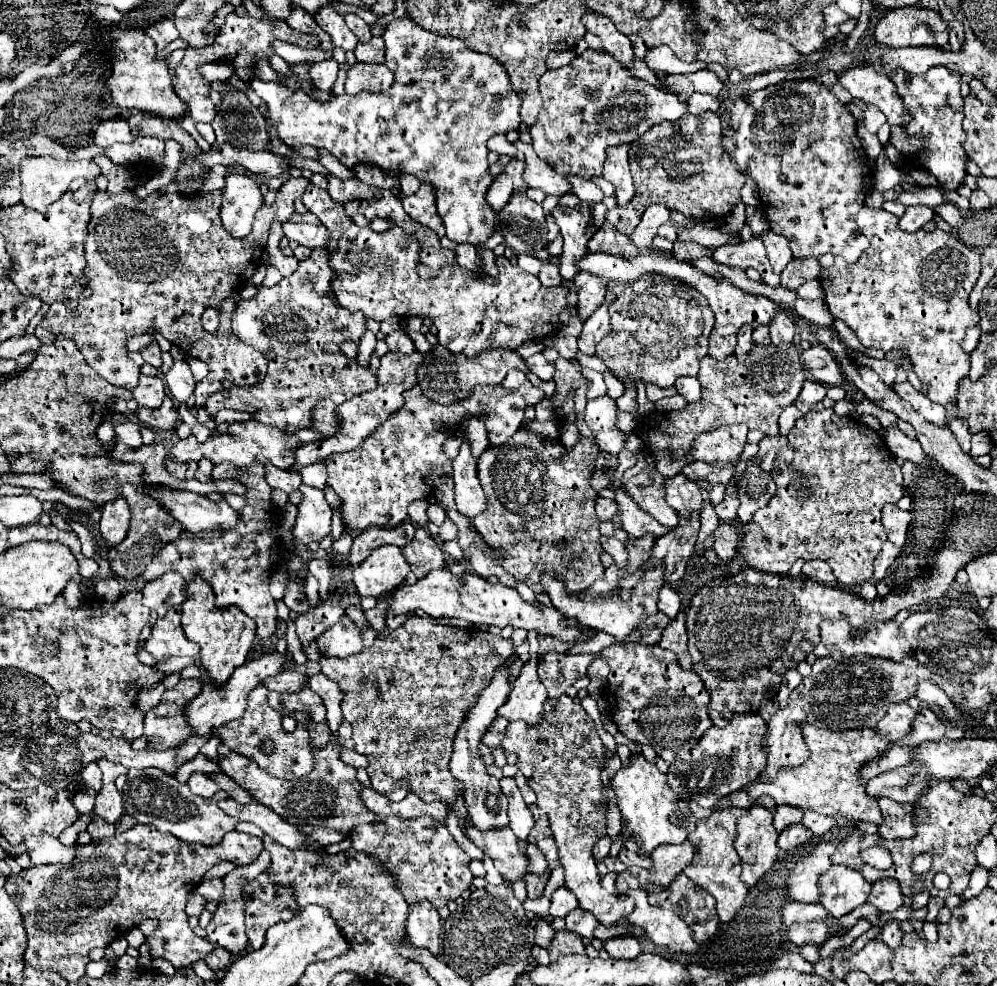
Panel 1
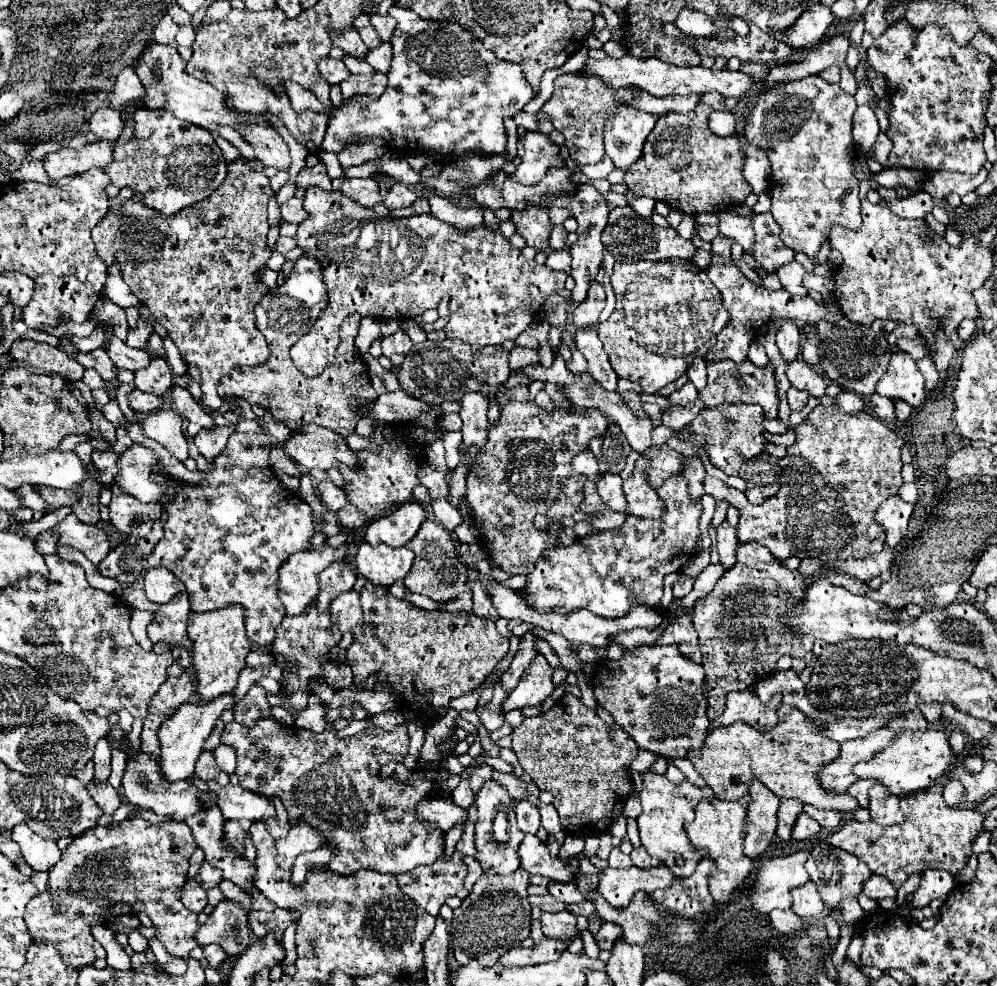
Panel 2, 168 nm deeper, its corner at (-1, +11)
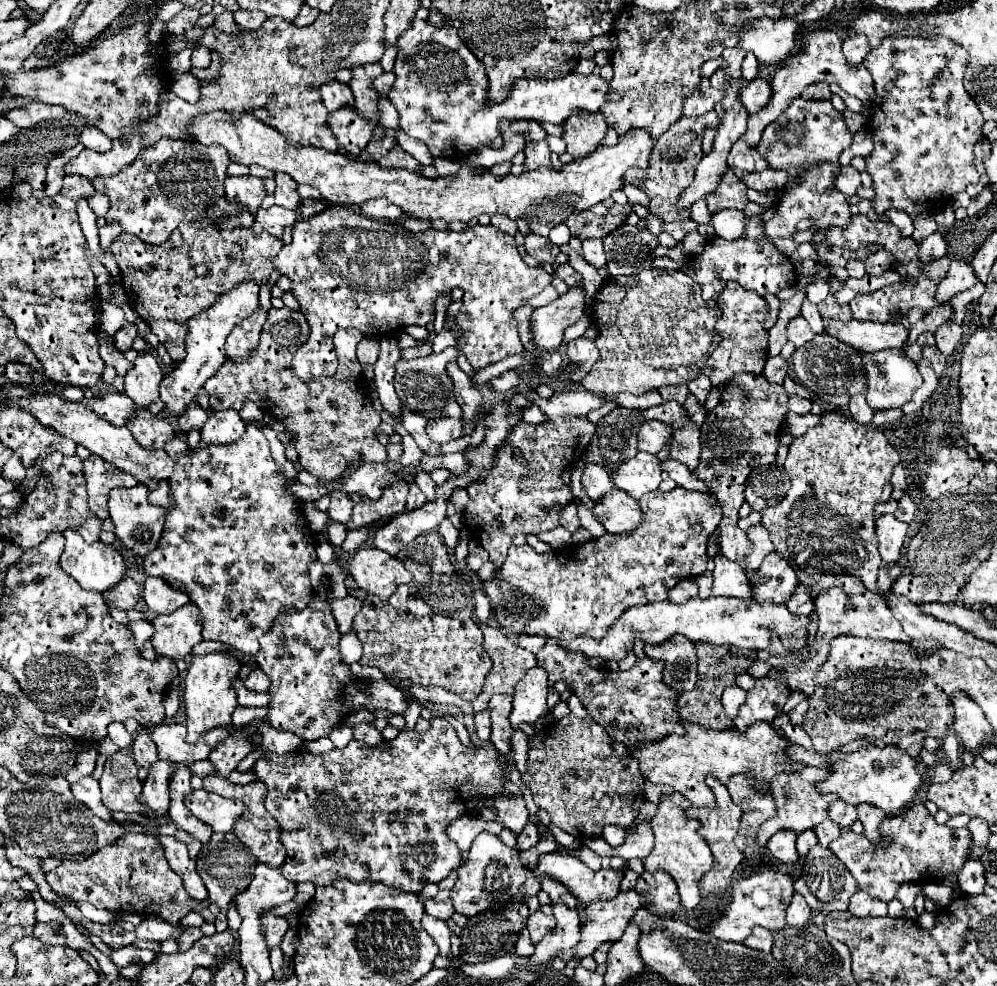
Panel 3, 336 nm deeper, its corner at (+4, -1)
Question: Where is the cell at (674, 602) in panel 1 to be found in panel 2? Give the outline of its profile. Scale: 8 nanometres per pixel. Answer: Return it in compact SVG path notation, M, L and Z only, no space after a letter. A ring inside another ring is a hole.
M678 576L678 580L674 582L674 598L684 598L686 594L690 594L694 586L694 578L692 576Z

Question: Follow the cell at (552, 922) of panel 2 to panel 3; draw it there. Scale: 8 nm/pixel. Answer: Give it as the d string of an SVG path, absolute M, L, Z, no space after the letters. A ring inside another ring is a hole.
M535 912L535 914L531 914L527 918L525 926L531 932L531 942L537 944L545 934L549 934L555 928L555 918L553 916L545 916L541 912Z

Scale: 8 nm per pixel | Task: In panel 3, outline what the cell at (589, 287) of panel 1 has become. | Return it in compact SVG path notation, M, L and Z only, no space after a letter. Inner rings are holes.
M589 336L573 338L567 344L567 356L569 356L569 360L581 364L581 370L577 370L577 372L571 374L571 380L579 382L583 376L587 376L587 372L591 370L591 366L595 364L595 360L599 358L599 350L595 346L595 338L589 338Z

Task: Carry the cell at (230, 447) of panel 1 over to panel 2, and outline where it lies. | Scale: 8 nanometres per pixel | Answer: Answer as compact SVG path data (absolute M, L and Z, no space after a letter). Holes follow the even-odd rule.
M308 426L304 432L294 432L294 438L284 444L284 452L300 464L304 472L312 468L360 468L358 452L352 452L342 436L320 426Z

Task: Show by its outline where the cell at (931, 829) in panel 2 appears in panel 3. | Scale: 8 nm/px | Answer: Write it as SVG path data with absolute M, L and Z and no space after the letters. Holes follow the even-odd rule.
M915 804L899 816L887 816L881 824L881 830L883 838L879 844L871 844L863 834L843 830L829 848L853 874L857 886L883 902L893 900L903 882L927 884L941 880L949 874L957 874L965 860L969 860L971 834L967 828L939 826L925 804Z

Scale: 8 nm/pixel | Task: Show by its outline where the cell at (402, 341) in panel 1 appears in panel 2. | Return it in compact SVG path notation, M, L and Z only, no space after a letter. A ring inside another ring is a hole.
M398 330L398 332L394 332L392 336L386 336L384 340L382 340L382 352L384 352L384 356L392 362L392 366L394 368L400 368L400 364L404 362L404 356L412 350L412 340L408 338L408 334L406 332L402 332L402 330Z

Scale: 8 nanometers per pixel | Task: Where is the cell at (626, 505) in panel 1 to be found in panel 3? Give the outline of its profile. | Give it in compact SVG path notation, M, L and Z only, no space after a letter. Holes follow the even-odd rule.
M587 464L581 482L583 482L585 490L587 490L587 496L595 504L601 500L601 494L607 494L609 490L615 488L615 484L611 480L611 474L603 466L599 466L599 464Z

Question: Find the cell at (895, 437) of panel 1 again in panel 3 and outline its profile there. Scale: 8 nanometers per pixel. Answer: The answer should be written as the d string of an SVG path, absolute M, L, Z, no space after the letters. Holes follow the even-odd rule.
M859 394L859 396L853 396L849 400L849 412L851 416L859 422L859 424L871 424L873 416L875 416L875 410L867 406L865 402L865 394Z

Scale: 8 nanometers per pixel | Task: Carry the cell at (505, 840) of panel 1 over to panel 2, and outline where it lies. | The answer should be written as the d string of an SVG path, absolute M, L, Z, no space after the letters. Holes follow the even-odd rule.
M528 834L520 844L520 860L522 868L526 868L530 874L542 874L556 882L576 880L576 872L570 870L568 862L560 860L558 856L552 858L548 844L532 834Z

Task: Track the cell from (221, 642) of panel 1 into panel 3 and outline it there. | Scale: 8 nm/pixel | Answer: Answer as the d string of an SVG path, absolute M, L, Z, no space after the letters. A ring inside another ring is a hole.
M209 652L205 656L193 656L185 676L185 714L187 714L187 742L197 742L199 736L217 726L231 724L231 712L237 708L237 694L231 688L239 678L239 660L229 652Z

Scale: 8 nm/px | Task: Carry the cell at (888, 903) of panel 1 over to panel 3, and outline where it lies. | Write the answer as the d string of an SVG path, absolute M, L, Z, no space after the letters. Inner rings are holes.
M857 890L855 896L851 896L849 912L853 916L887 916L887 902L873 900L873 896L867 896L863 890Z

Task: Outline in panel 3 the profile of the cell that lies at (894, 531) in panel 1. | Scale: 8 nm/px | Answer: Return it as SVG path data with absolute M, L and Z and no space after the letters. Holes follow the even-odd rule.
M881 514L875 520L875 532L879 538L879 554L887 564L893 564L901 556L901 548L905 544L907 524L897 520L893 514Z

